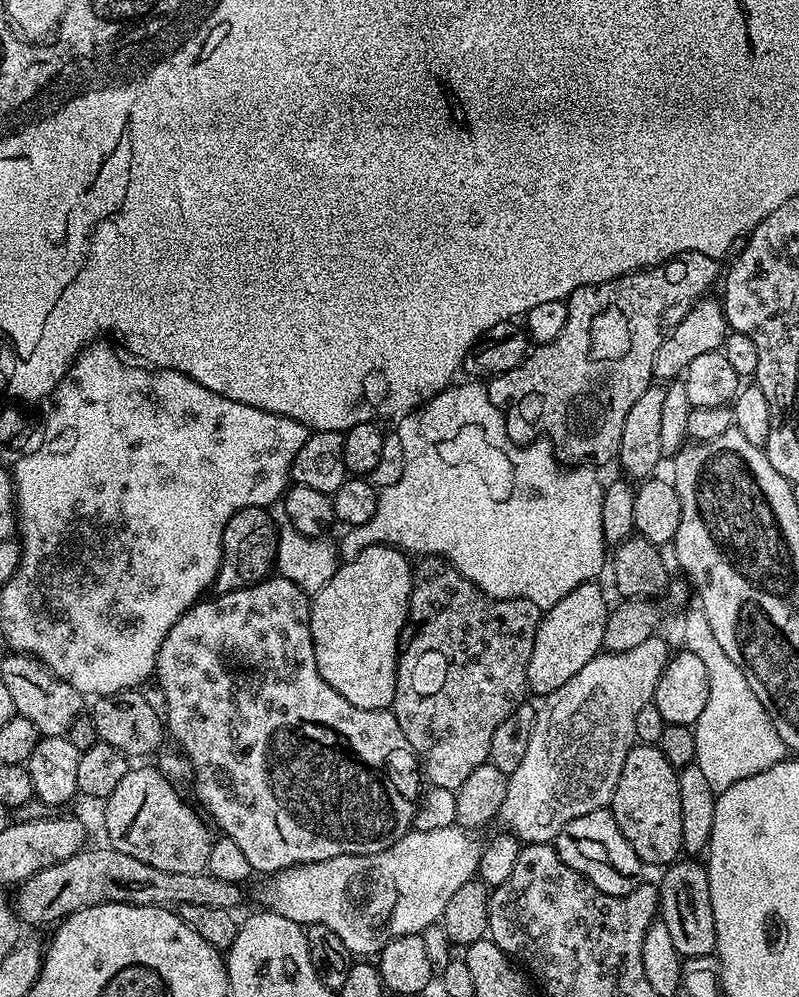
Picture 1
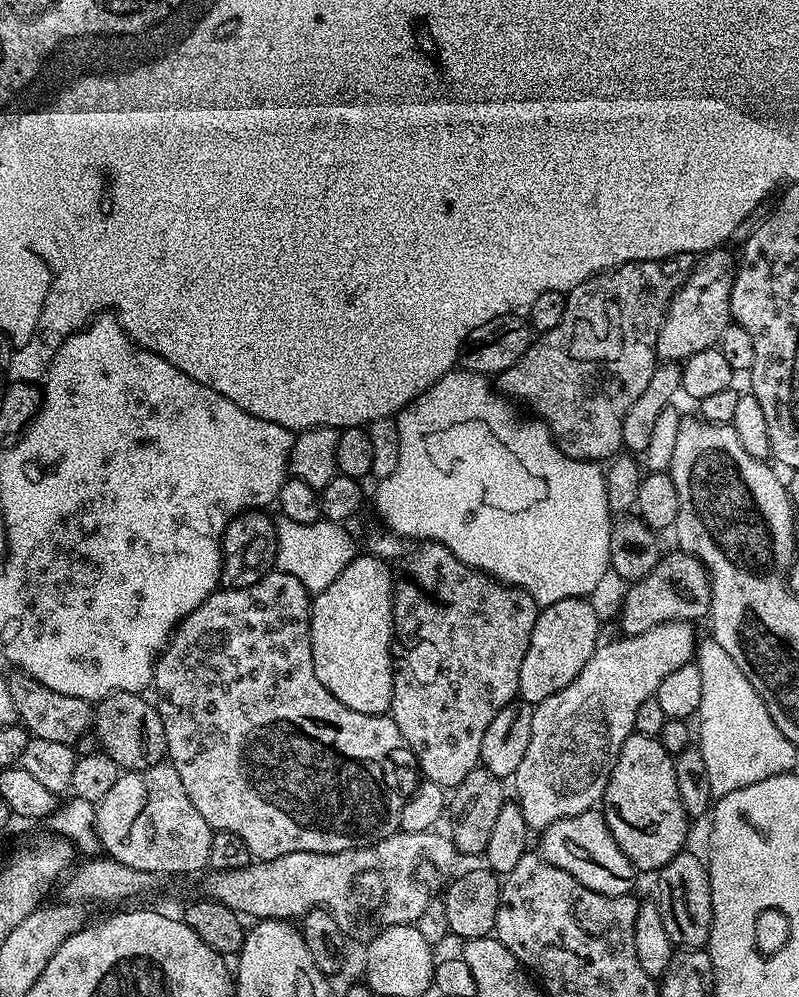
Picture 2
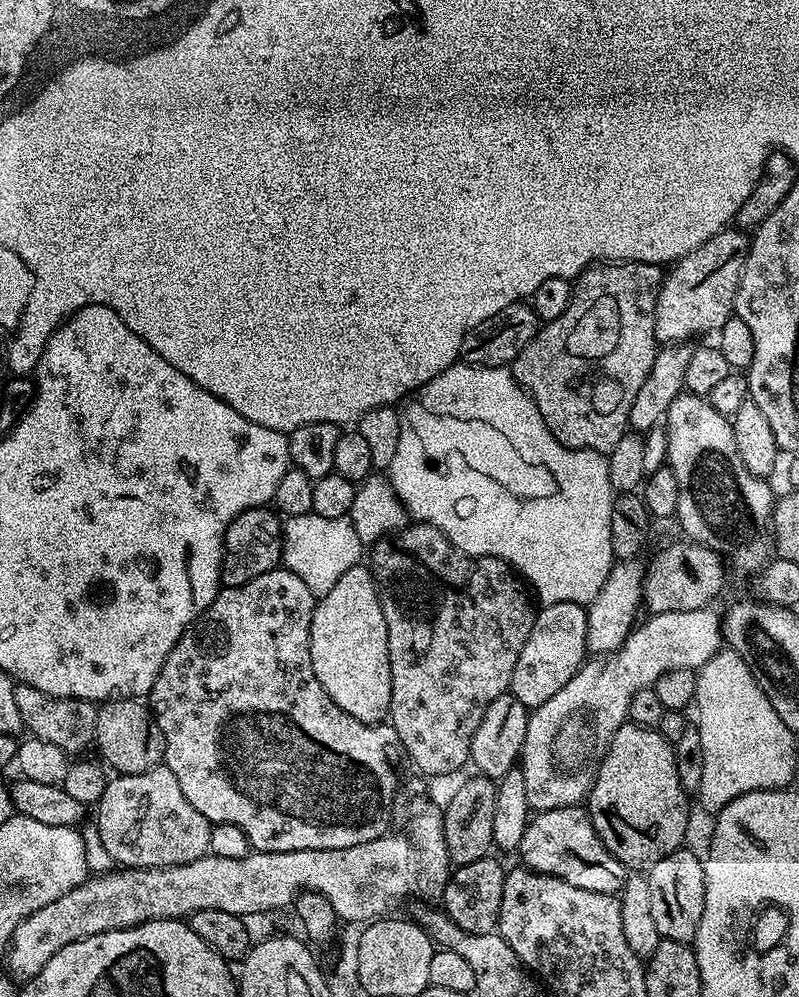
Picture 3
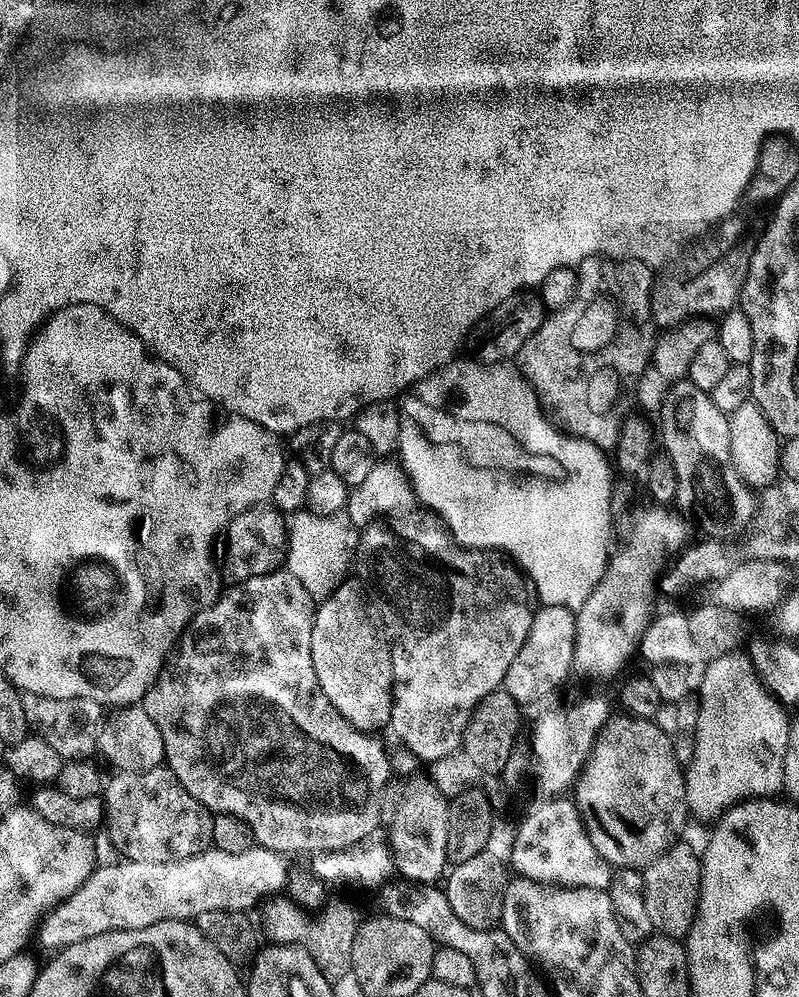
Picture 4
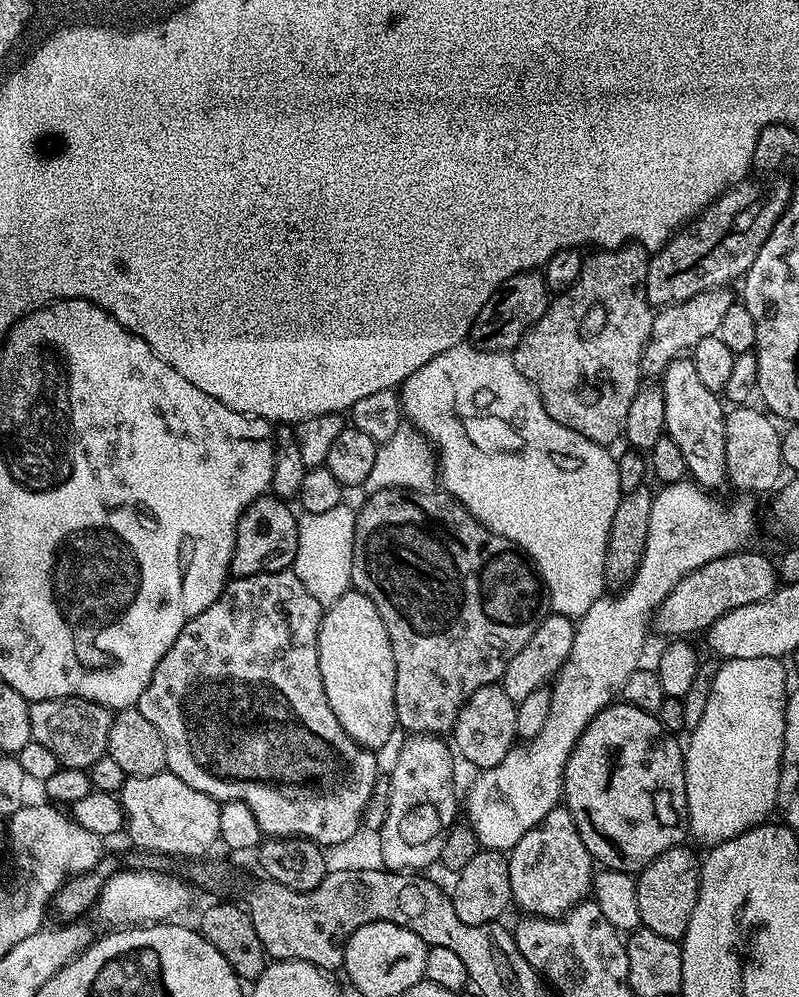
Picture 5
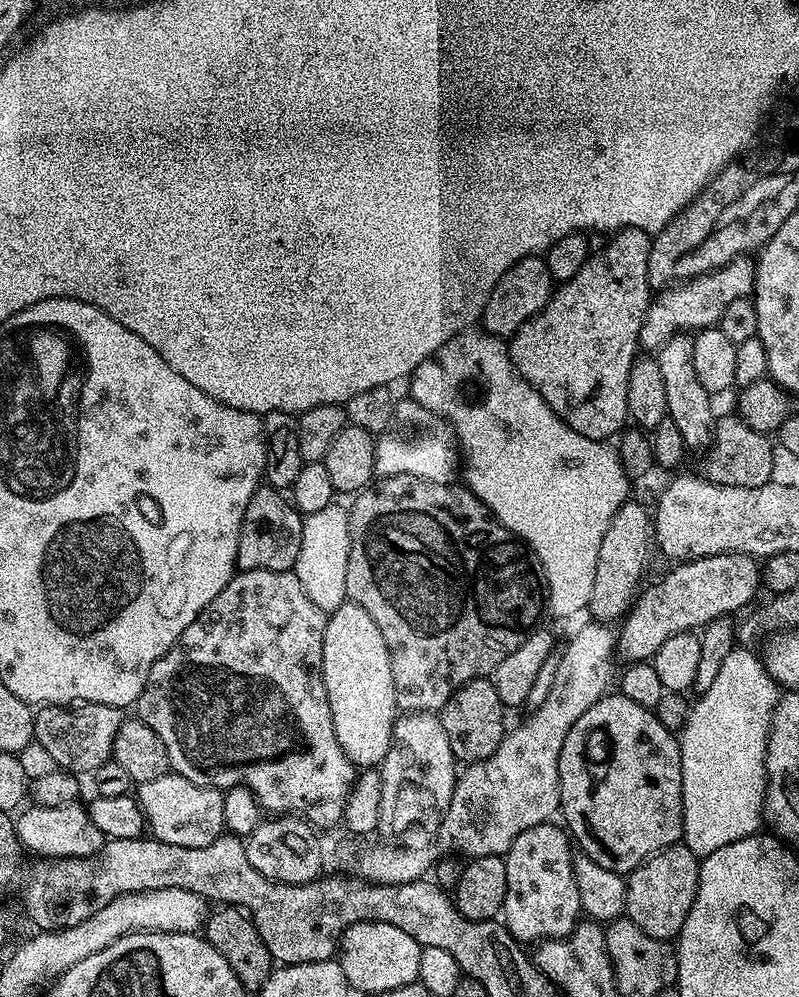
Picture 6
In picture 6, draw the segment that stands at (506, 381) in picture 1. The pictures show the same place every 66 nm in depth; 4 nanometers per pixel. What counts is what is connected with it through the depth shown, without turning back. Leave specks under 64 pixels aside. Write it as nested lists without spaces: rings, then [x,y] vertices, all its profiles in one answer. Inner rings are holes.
[[[621,228],[609,240],[612,241],[605,248],[597,247],[582,268],[553,291],[543,312],[530,317],[508,344],[513,366],[523,380],[530,382],[530,386],[542,394],[557,418],[578,434],[602,441],[612,438],[608,436],[615,437],[629,419],[630,370],[638,359],[640,331],[654,296],[654,289],[648,282],[653,237],[637,228]]]

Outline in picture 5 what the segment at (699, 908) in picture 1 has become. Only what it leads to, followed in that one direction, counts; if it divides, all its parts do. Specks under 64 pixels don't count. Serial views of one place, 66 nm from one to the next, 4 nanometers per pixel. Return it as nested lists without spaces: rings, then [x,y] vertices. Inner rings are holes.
[[[677,846],[655,856],[650,863],[640,869],[636,876],[638,894],[638,914],[643,927],[662,934],[662,938],[683,941],[686,926],[694,914],[694,906],[700,893],[700,865],[688,846]]]

